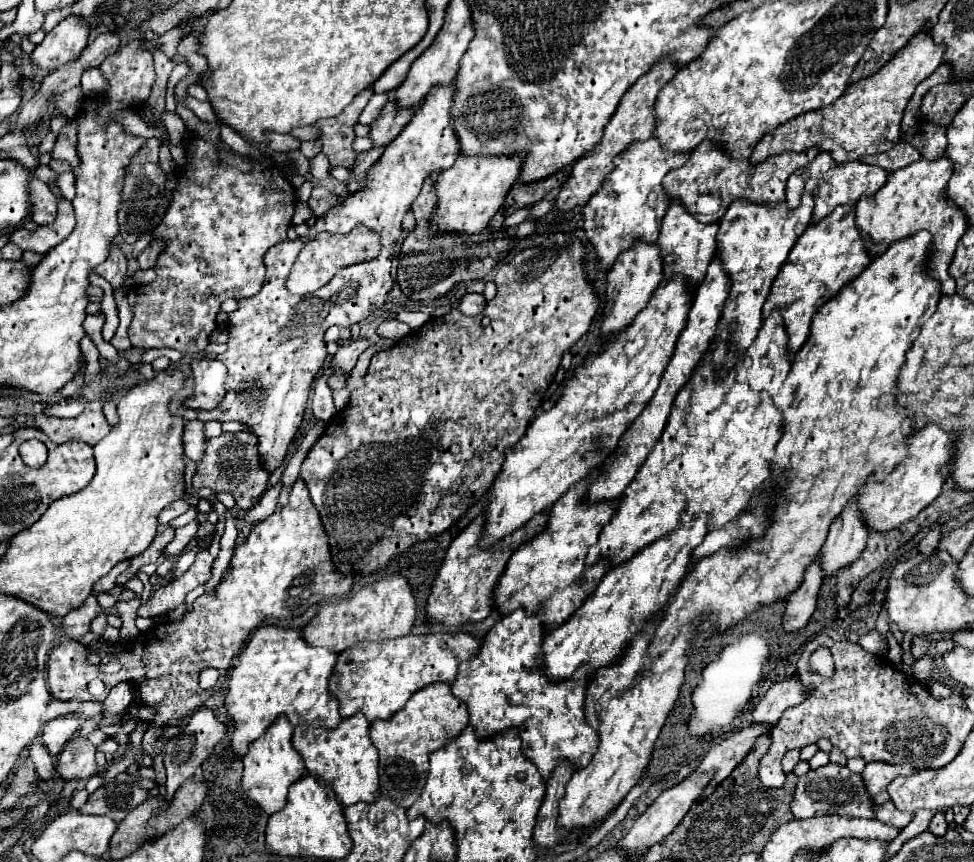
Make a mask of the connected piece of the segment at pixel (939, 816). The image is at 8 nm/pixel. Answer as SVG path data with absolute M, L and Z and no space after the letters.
M938 811L934 817L932 817L932 821L930 821L930 833L934 833L934 835L944 835L948 831L948 823L946 823L946 819L944 819L944 811Z

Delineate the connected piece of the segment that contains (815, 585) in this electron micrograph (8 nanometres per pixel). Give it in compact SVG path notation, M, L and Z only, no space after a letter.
M816 559L806 569L802 587L786 601L786 611L782 617L782 627L786 633L798 631L808 623L810 615L816 609L816 597L818 597L820 585L822 585L822 569L820 569L820 561Z

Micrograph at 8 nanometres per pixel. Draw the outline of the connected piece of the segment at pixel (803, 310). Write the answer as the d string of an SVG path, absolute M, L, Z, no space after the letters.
M836 207L822 223L810 225L796 245L792 247L786 265L782 265L778 277L772 283L772 291L764 303L764 319L772 311L780 311L784 327L788 331L788 351L794 355L808 339L812 315L832 297L840 293L844 285L856 279L870 263L864 243L854 223L854 207Z

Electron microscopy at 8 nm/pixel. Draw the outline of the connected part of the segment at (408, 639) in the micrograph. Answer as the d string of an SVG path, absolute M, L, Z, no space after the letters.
M406 635L386 643L360 643L338 655L330 675L328 691L340 703L340 717L352 717L358 711L372 723L376 719L390 719L404 709L406 701L420 689L432 683L452 683L458 665L476 655L480 643L470 635Z

